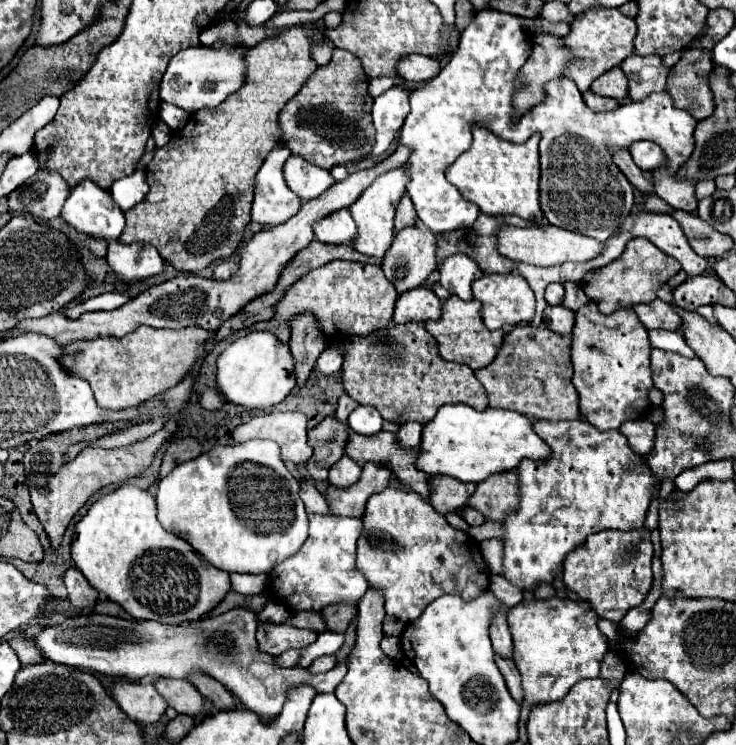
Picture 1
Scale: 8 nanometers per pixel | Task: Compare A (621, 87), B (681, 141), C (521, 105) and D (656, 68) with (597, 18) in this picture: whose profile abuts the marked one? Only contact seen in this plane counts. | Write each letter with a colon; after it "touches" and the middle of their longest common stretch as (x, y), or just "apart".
A: touches (601, 74)
B: touches (574, 82)
C: touches (571, 55)
D: touches (626, 57)

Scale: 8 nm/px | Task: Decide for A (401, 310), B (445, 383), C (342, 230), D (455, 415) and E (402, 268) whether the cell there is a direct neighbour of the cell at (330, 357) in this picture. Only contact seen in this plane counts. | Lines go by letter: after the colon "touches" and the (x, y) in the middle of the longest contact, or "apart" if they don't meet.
A: apart
B: touches (342, 357)
C: apart
D: apart
E: apart

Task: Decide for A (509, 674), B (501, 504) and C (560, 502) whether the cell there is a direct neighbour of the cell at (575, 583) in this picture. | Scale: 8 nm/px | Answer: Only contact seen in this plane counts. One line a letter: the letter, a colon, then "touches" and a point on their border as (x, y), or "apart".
A: apart
B: apart
C: touches (594, 533)

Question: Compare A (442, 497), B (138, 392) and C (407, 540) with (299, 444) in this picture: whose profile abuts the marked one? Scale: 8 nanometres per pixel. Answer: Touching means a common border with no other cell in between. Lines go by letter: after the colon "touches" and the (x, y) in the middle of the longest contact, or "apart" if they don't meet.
A: apart
B: apart
C: apart

